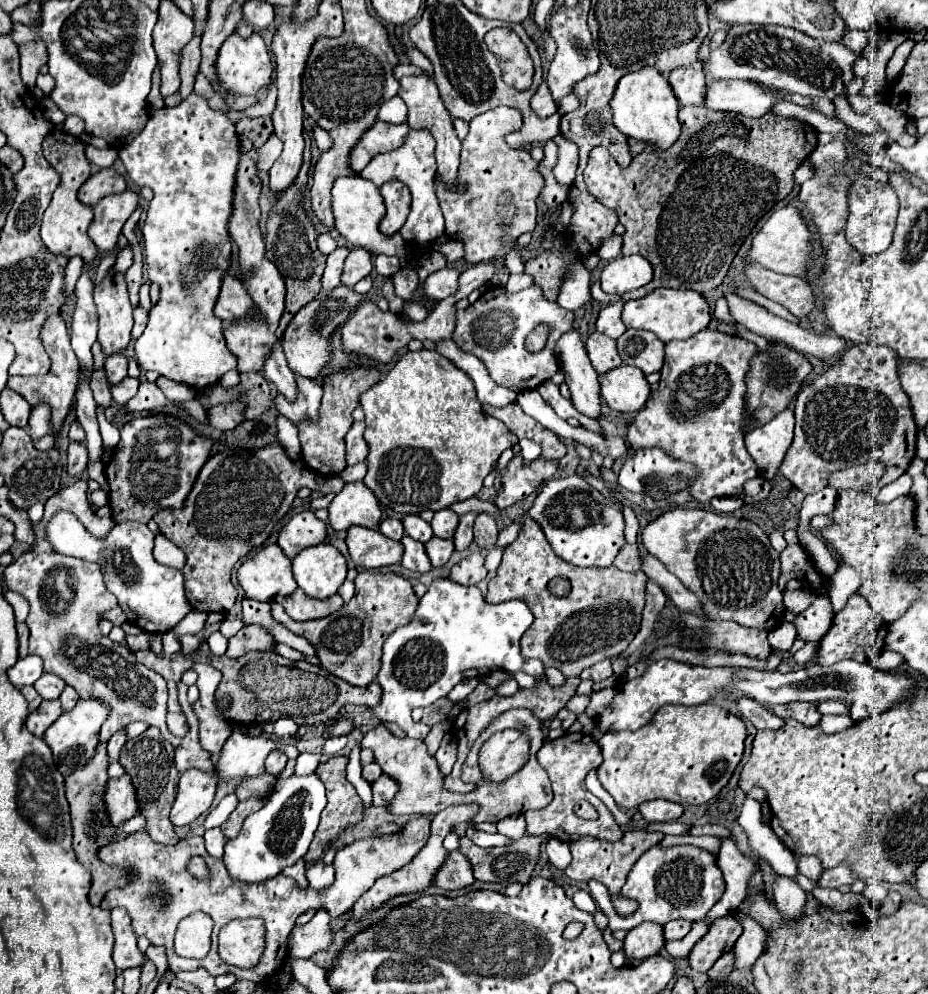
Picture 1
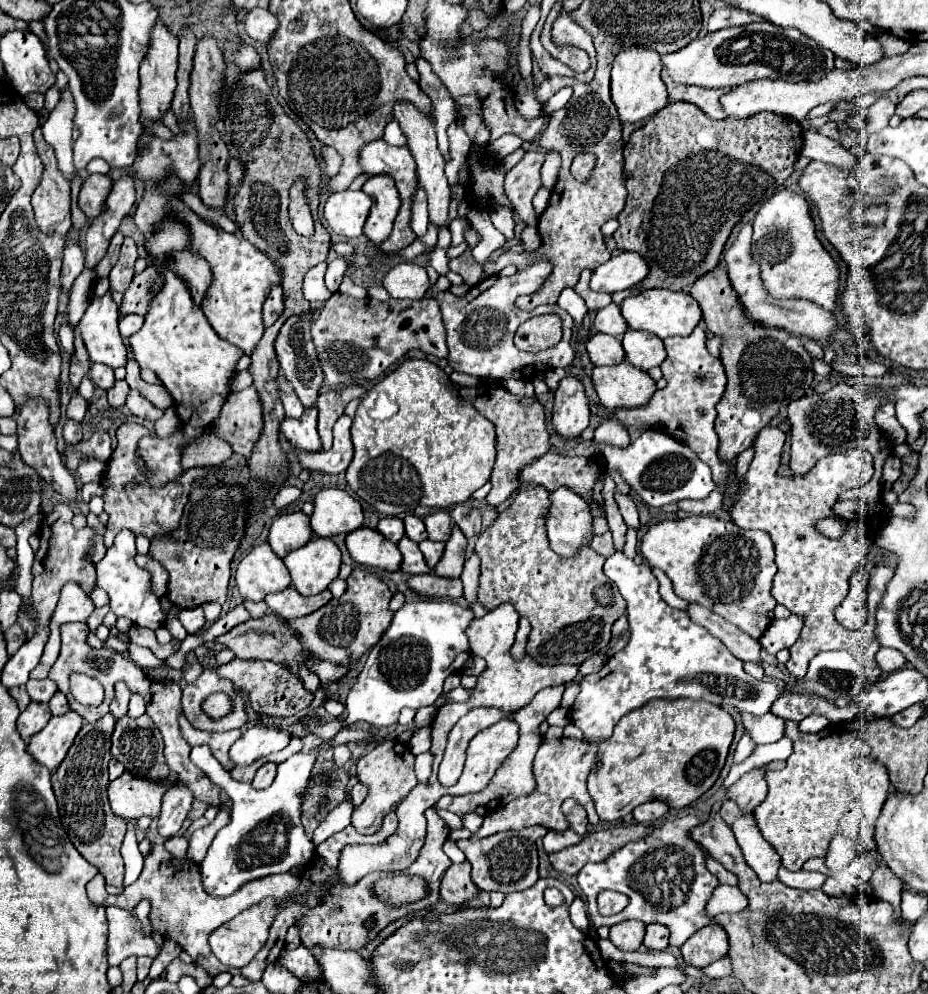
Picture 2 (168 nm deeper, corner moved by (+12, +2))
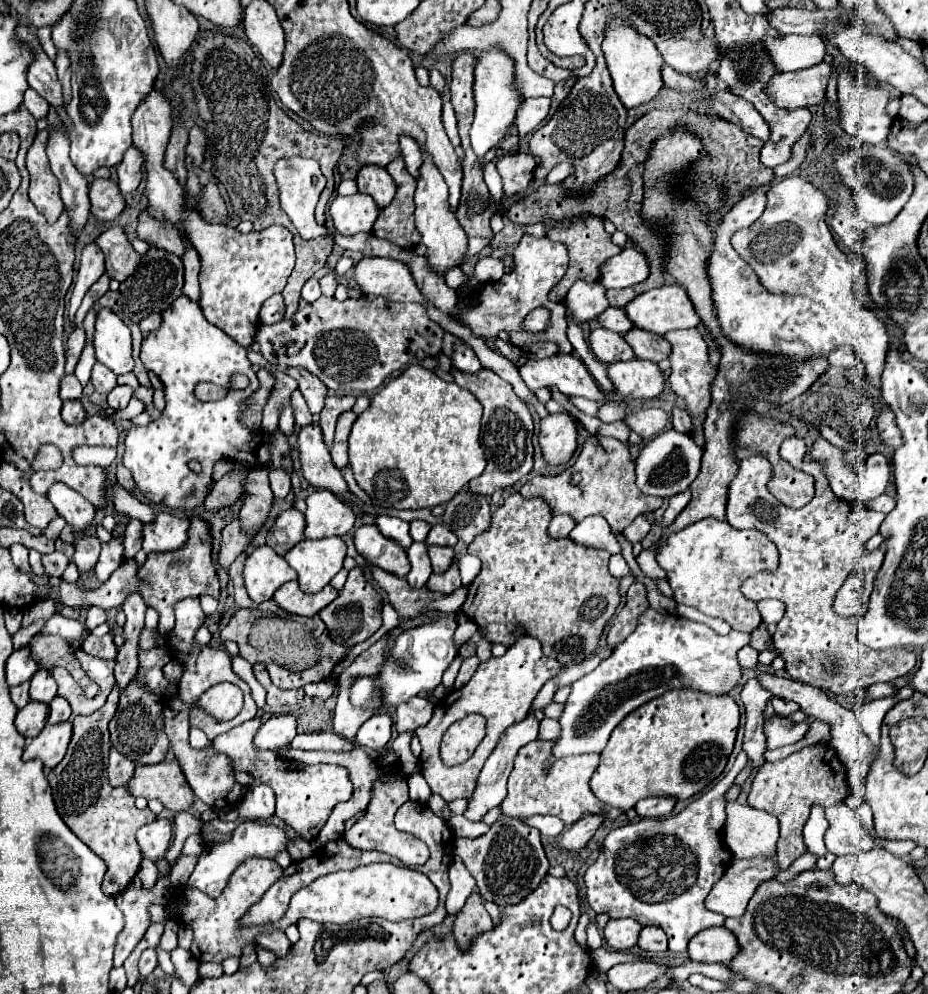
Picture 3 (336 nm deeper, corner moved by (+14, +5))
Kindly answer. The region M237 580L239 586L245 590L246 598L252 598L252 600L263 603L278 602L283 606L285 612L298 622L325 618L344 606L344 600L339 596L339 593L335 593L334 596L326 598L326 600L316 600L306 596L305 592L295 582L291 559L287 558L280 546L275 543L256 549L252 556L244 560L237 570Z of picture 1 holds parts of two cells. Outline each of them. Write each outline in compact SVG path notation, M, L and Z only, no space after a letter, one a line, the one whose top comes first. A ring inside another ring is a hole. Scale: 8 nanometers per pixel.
M275 543L256 549L244 560L237 570L237 580L246 598L263 603L272 602L278 595L287 596L298 587L291 559Z
M299 587L287 596L275 596L273 602L278 602L283 606L285 612L298 622L325 618L344 606L344 600L339 596L339 593L335 593L334 596L326 598L326 600L316 600L306 596L305 592Z

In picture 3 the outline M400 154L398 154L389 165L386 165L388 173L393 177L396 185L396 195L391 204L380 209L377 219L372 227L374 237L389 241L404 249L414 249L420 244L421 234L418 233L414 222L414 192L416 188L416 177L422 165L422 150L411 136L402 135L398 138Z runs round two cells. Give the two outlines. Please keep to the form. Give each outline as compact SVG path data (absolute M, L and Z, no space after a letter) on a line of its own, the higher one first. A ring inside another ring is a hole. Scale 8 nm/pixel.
M402 135L398 138L400 154L404 157L407 171L412 177L418 177L422 165L422 150L411 136Z
M402 154L386 165L386 169L393 177L396 195L391 204L380 209L372 227L373 236L404 249L414 249L421 239L414 222L416 177L407 171Z

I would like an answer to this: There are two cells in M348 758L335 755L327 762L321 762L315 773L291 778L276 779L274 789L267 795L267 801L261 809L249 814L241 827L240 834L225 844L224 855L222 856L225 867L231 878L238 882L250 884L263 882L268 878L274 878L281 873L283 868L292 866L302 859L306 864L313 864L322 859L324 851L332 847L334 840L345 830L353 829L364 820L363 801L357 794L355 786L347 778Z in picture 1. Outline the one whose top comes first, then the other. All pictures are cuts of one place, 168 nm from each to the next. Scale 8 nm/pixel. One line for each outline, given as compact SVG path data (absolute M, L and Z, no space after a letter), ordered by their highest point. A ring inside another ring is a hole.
M335 755L330 757L327 762L321 762L316 768L317 776L325 785L326 806L320 816L320 822L309 850L303 855L302 860L306 864L311 865L313 862L322 859L324 851L328 847L332 847L333 841L339 838L339 834L345 832L345 830L353 829L358 823L364 820L363 801L361 801L361 797L357 794L355 786L347 778L347 766L347 757Z
M317 773L291 776L281 780L275 778L274 789L267 795L267 801L261 809L249 814L241 827L240 834L225 844L222 856L231 878L250 884L274 878L283 868L292 866L308 852L320 822L320 816L326 806L326 789Z

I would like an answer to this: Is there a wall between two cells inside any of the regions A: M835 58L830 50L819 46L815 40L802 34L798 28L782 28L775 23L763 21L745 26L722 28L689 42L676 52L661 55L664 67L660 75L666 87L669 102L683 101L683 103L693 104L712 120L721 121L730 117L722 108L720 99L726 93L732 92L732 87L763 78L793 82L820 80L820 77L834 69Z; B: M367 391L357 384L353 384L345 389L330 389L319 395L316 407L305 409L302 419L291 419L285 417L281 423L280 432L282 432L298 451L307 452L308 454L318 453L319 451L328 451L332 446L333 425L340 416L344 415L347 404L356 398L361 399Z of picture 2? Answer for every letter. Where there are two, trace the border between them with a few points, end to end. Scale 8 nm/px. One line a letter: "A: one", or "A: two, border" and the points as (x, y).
A: two, border (663, 67), (666, 69), (667, 74), (677, 83), (704, 87), (727, 86), (731, 88)
B: two, border (316, 406), (317, 433), (322, 450)

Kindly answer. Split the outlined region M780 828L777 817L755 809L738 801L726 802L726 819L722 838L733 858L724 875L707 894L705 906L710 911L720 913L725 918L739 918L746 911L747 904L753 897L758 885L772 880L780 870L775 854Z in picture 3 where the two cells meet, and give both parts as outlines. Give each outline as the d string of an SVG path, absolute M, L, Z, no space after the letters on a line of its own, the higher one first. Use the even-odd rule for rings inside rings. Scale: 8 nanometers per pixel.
M738 801L726 802L726 819L722 838L734 858L774 858L780 828L777 817Z
M732 858L724 875L707 894L705 906L725 918L739 918L746 911L758 885L772 880L780 870L776 858Z

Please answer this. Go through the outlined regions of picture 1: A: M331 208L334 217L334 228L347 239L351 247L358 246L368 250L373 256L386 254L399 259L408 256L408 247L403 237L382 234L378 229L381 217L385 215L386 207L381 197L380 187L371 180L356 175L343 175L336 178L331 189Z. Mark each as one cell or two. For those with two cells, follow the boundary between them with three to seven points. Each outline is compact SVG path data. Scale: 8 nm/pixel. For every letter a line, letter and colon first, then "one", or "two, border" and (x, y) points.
A: one

